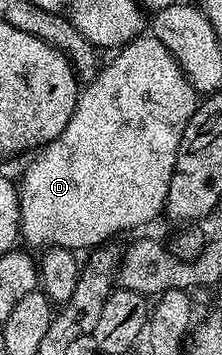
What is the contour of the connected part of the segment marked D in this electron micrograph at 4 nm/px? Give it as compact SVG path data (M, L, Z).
M141 35L128 42L115 54L112 62L105 64L100 72L79 90L74 107L74 115L70 115L70 123L55 137L50 144L43 146L31 158L32 162L24 169L24 178L18 181L20 195L20 237L23 244L32 251L43 251L49 247L59 247L73 251L91 251L105 243L111 242L118 233L127 229L136 229L139 225L148 225L156 216L164 213L166 195L170 191L170 179L176 170L176 152L180 146L182 135L190 123L198 104L196 89L188 81L182 67L153 35Z

